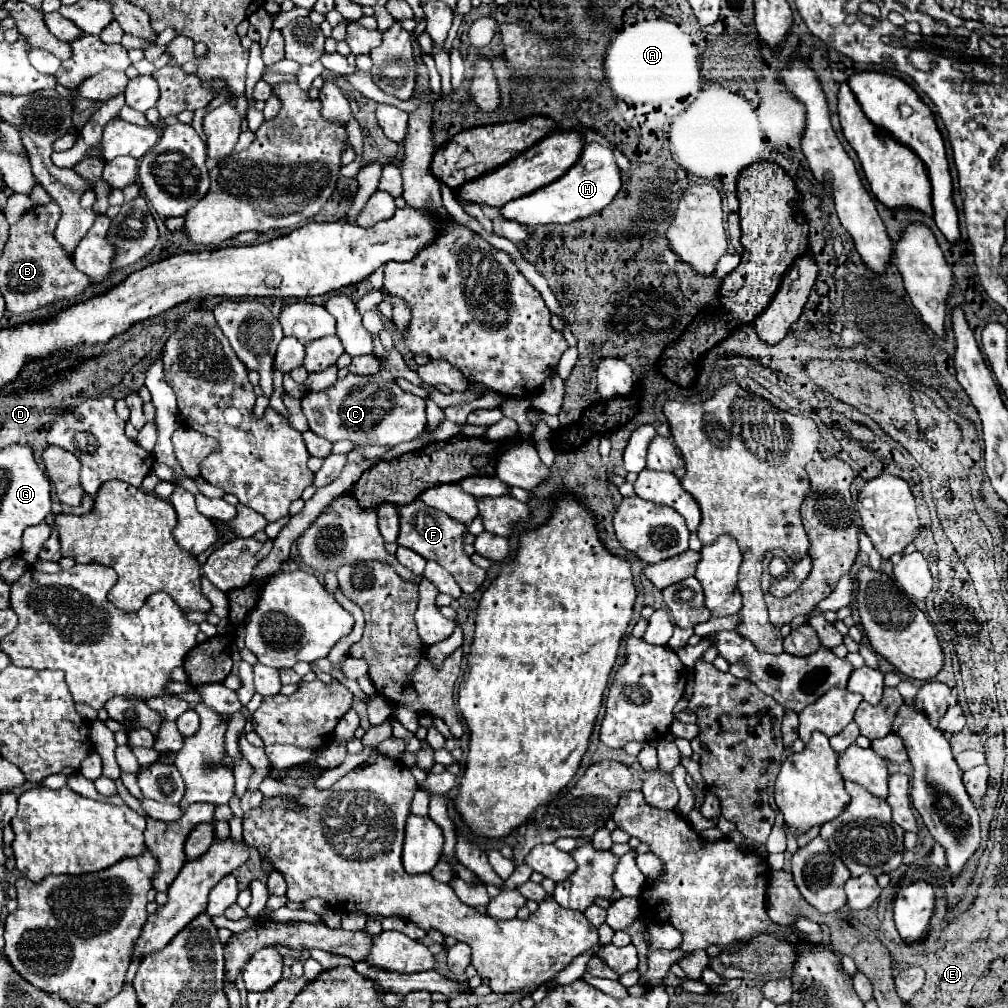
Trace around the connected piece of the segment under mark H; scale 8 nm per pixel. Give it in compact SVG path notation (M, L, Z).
M587 144L579 158L579 164L569 168L567 174L563 174L559 180L551 182L541 190L535 190L527 196L511 200L501 208L501 212L505 218L517 220L527 226L569 224L603 210L617 196L619 188L621 188L621 172L615 162L613 148L603 144Z

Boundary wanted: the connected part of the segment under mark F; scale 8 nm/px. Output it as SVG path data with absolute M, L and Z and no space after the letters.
M419 498L415 502L399 508L397 544L405 546L405 548L411 548L413 552L421 554L425 560L439 562L445 570L449 570L453 574L453 578L457 580L461 590L469 594L469 592L475 592L481 586L481 582L485 580L485 570L471 564L469 556L463 552L461 536L465 532L467 532L465 524L453 524L453 520L449 520L449 516L445 516L445 512L437 512L435 508L429 508Z

